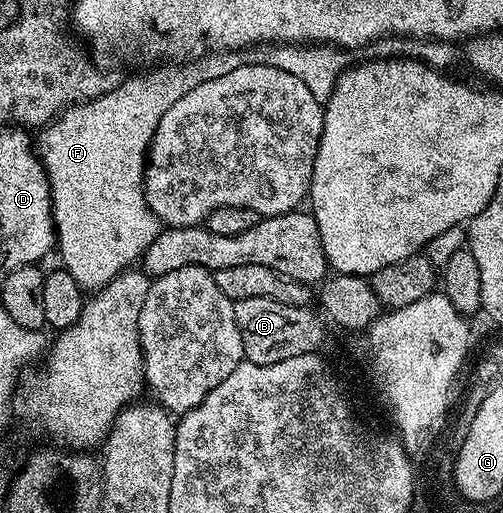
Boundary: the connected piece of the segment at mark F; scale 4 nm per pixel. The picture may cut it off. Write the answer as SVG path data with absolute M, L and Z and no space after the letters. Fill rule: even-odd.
M216 50L211 54L205 55L203 58L193 59L191 62L185 63L177 72L164 72L161 76L148 76L145 80L128 80L117 83L111 92L102 92L91 98L81 99L79 102L73 103L64 109L51 124L43 129L44 141L39 141L38 155L43 163L44 171L48 173L48 186L52 190L52 218L56 230L56 244L58 252L60 248L60 256L63 267L80 268L80 286L84 290L99 290L105 288L115 276L121 275L132 263L139 261L143 257L144 252L150 246L150 242L154 242L154 238L158 238L158 234L162 231L160 220L148 208L148 203L144 201L144 181L142 173L148 155L148 147L152 145L154 138L154 130L158 126L158 122L162 122L162 114L166 114L166 110L170 110L170 106L174 106L174 102L178 102L178 98L182 98L182 94L186 94L190 90L194 90L194 86L198 86L202 82L206 82L210 78L218 78L222 74L226 74L230 70L234 70L242 62L242 56L236 50Z

